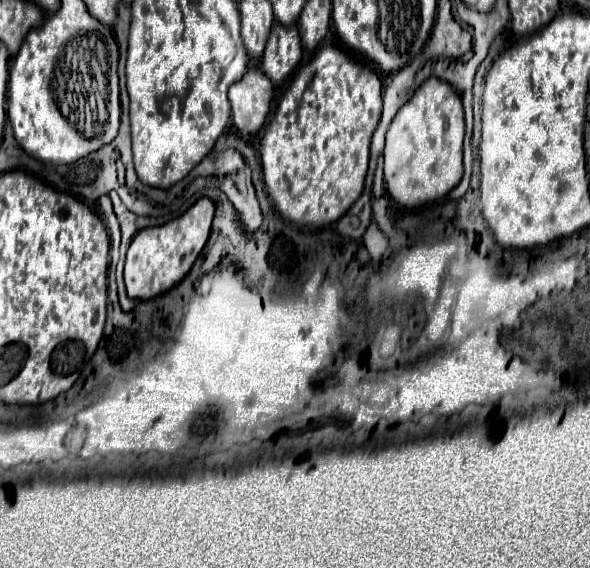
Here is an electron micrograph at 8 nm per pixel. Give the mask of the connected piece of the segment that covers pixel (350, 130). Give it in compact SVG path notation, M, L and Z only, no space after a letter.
M320 46L310 60L292 74L278 108L266 124L260 144L260 162L266 192L276 210L296 222L324 226L336 222L360 196L368 170L370 140L382 112L382 82L378 74L336 46Z

